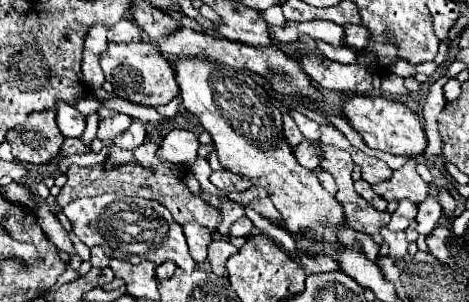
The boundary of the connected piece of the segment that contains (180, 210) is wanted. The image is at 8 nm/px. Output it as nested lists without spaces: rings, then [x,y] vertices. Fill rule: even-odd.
[[[155,125],[149,139],[133,151],[137,163],[123,163],[113,171],[99,169],[99,165],[95,165],[95,167],[71,165],[69,181],[65,183],[61,195],[57,197],[59,207],[65,207],[67,203],[71,203],[79,197],[95,197],[95,195],[103,195],[103,193],[117,193],[117,195],[127,195],[127,197],[145,197],[145,199],[155,199],[161,205],[165,205],[177,223],[185,225],[189,221],[197,221],[203,227],[207,227],[211,233],[215,233],[221,219],[223,219],[221,211],[215,209],[213,205],[209,205],[207,201],[203,201],[201,197],[197,197],[195,193],[191,193],[191,189],[183,181],[183,173],[185,173],[183,167],[177,167],[177,165],[173,165],[157,155],[165,135],[167,135],[165,129]]]

